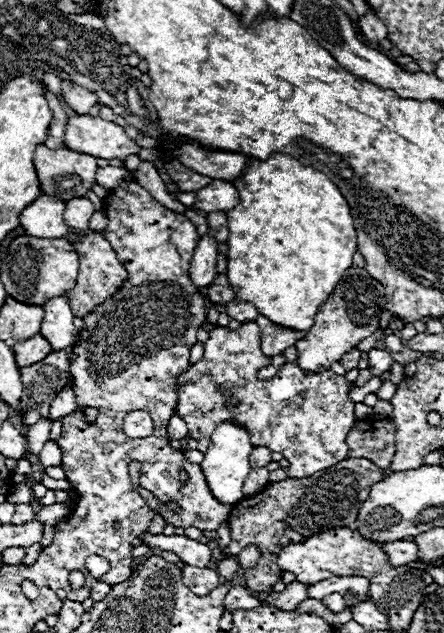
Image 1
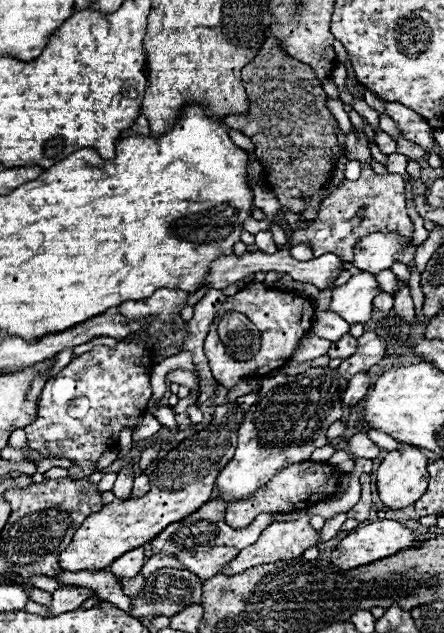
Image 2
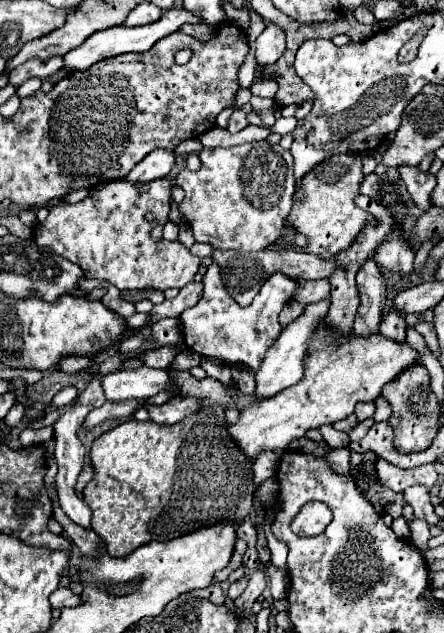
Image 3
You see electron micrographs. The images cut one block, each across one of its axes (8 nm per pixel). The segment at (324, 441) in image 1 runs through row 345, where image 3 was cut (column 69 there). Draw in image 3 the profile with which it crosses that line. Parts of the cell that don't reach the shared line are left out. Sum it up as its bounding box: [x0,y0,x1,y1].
[34,178,200,290]

